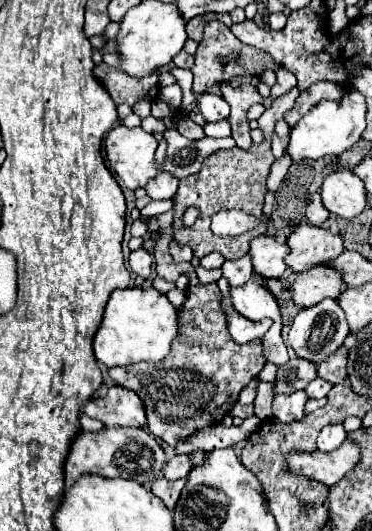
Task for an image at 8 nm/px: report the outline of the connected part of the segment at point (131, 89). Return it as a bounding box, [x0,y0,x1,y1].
[93,63,147,105]

